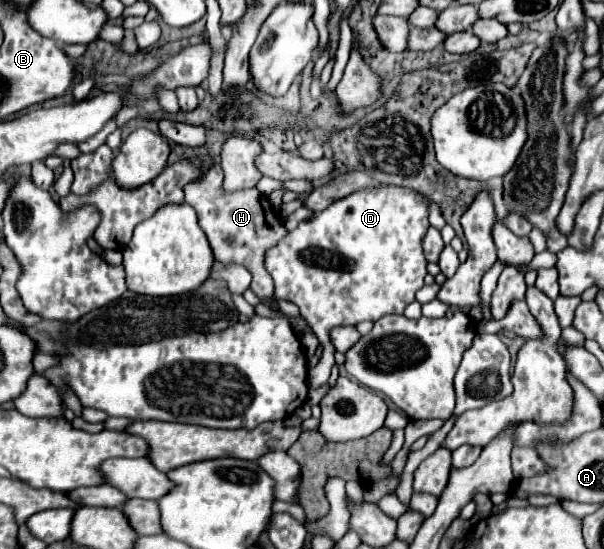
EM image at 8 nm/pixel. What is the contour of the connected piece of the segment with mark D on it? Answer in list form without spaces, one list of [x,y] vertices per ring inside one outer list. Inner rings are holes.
[[[379,184],[377,188],[357,190],[325,210],[315,212],[275,248],[267,250],[265,266],[275,282],[275,298],[295,302],[323,346],[321,362],[309,370],[309,386],[321,386],[329,380],[335,364],[335,346],[331,344],[331,330],[335,326],[357,326],[363,320],[375,322],[385,314],[403,314],[405,306],[415,300],[415,292],[423,286],[427,274],[427,260],[423,254],[423,238],[427,230],[429,204],[419,192],[403,186]]]

